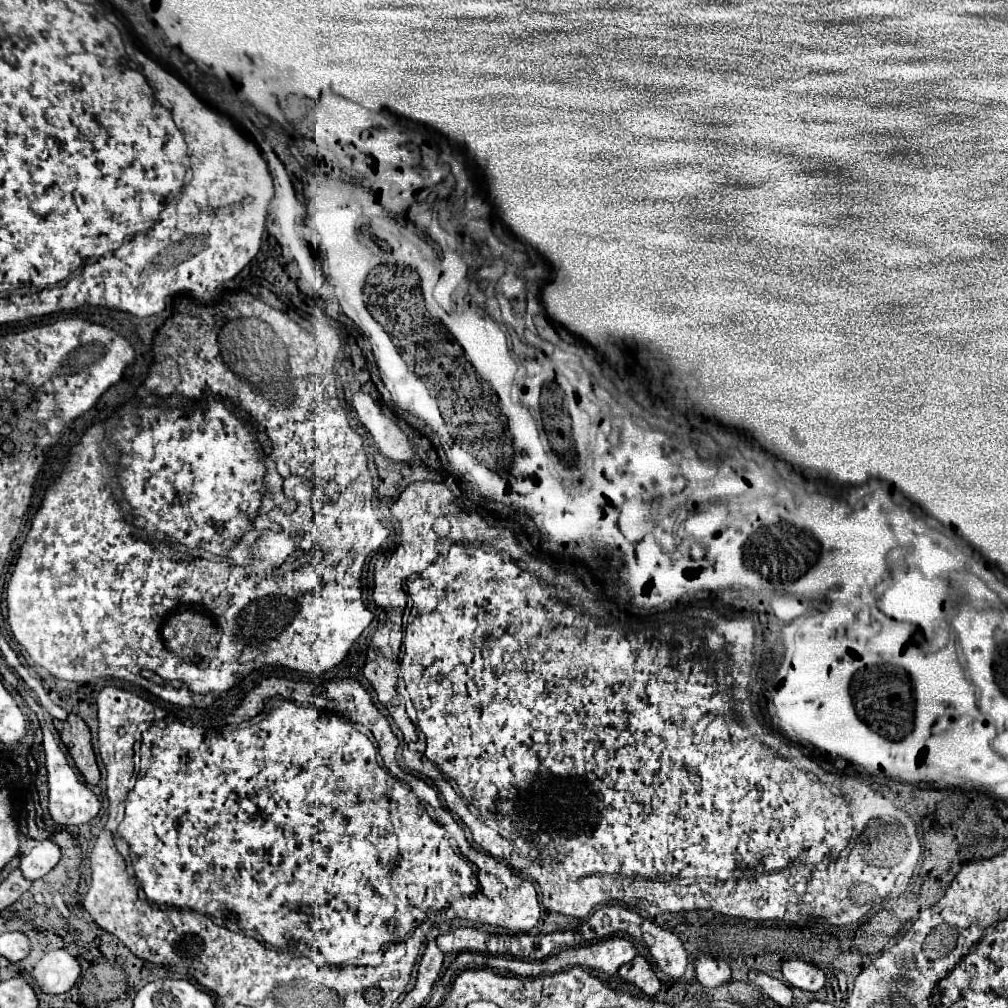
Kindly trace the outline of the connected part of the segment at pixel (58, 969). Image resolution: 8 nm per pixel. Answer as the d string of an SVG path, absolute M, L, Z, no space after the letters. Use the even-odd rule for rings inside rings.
M65 949L45 953L31 971L43 993L67 993L79 979L81 967Z

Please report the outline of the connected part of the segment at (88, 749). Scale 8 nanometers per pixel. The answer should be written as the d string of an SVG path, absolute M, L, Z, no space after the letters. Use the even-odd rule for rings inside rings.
M69 715L65 721L53 719L55 729L61 735L61 741L65 743L69 755L73 757L79 773L83 775L87 785L97 785L99 783L99 769L91 745L91 733L85 721L77 715Z

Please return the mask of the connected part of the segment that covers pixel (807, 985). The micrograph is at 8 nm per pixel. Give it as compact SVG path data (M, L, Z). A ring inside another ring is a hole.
M801 959L785 961L781 971L783 971L783 979L789 985L793 985L797 989L803 989L803 991L815 993L825 985L825 973L819 967L815 967L811 963L805 963Z

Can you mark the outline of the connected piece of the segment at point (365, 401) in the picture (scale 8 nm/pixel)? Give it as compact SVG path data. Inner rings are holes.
M363 391L355 393L353 407L359 415L359 421L373 435L379 451L385 457L391 457L393 461L401 461L401 463L407 463L415 457L413 443L397 427L397 423L381 411L381 407L367 393L363 393Z

